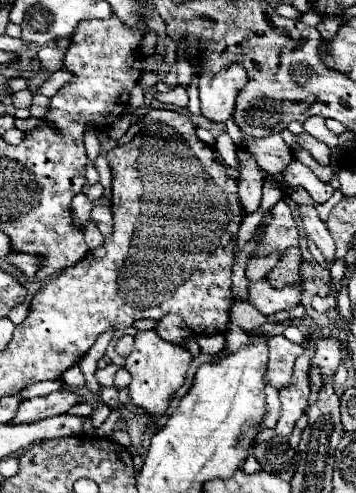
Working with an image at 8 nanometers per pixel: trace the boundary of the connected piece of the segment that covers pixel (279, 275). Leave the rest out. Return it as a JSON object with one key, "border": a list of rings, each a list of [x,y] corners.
{"border":[[[290,248],[282,260],[278,262],[278,266],[268,274],[272,284],[276,288],[282,288],[282,284],[294,284],[298,280],[298,264],[302,260],[302,254],[296,250],[296,248]]]}

